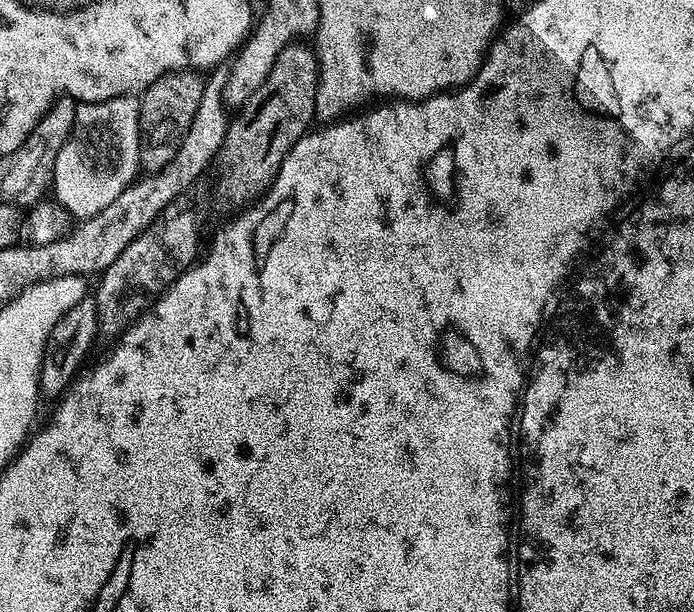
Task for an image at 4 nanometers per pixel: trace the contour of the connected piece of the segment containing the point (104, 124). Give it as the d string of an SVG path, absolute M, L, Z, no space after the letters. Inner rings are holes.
M115 96L101 104L76 106L72 135L58 150L52 187L54 198L68 212L87 218L106 210L141 171L139 162L139 104L136 96Z

